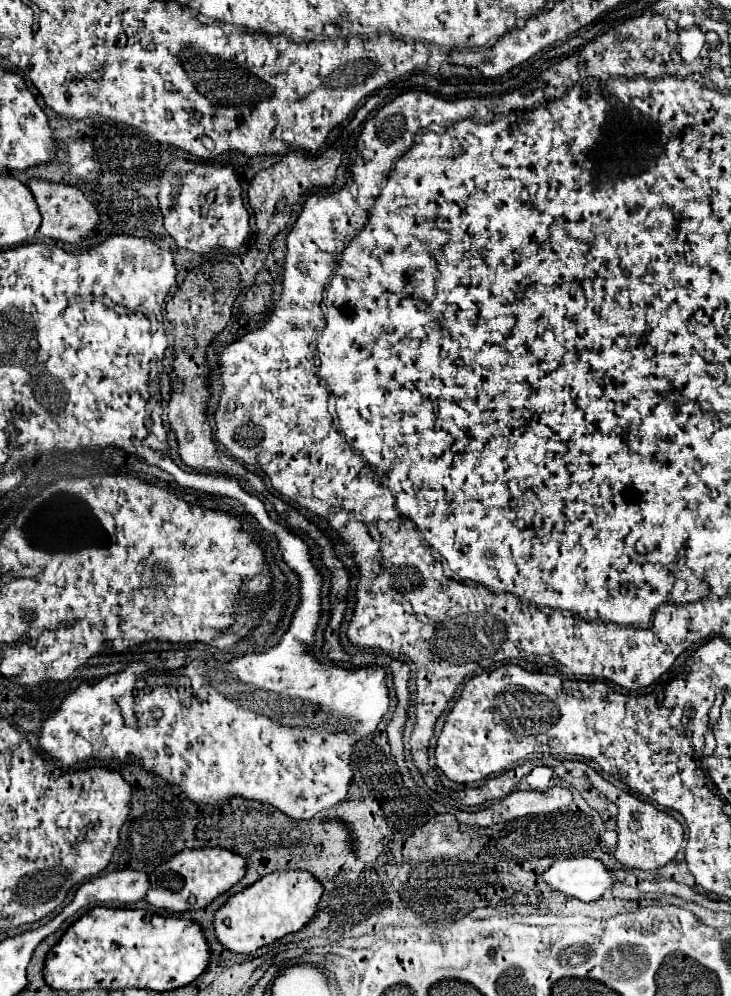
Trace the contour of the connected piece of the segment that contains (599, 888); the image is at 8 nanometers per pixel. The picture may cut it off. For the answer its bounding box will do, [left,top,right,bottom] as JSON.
[543,858,615,902]

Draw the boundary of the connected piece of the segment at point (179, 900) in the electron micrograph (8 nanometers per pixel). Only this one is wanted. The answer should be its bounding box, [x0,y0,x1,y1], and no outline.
[145,848,245,914]

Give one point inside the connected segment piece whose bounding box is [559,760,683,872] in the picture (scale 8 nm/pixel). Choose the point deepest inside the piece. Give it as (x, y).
(648, 838)

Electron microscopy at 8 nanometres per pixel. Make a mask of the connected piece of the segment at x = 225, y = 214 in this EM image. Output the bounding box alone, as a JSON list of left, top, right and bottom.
[159,158,250,254]

